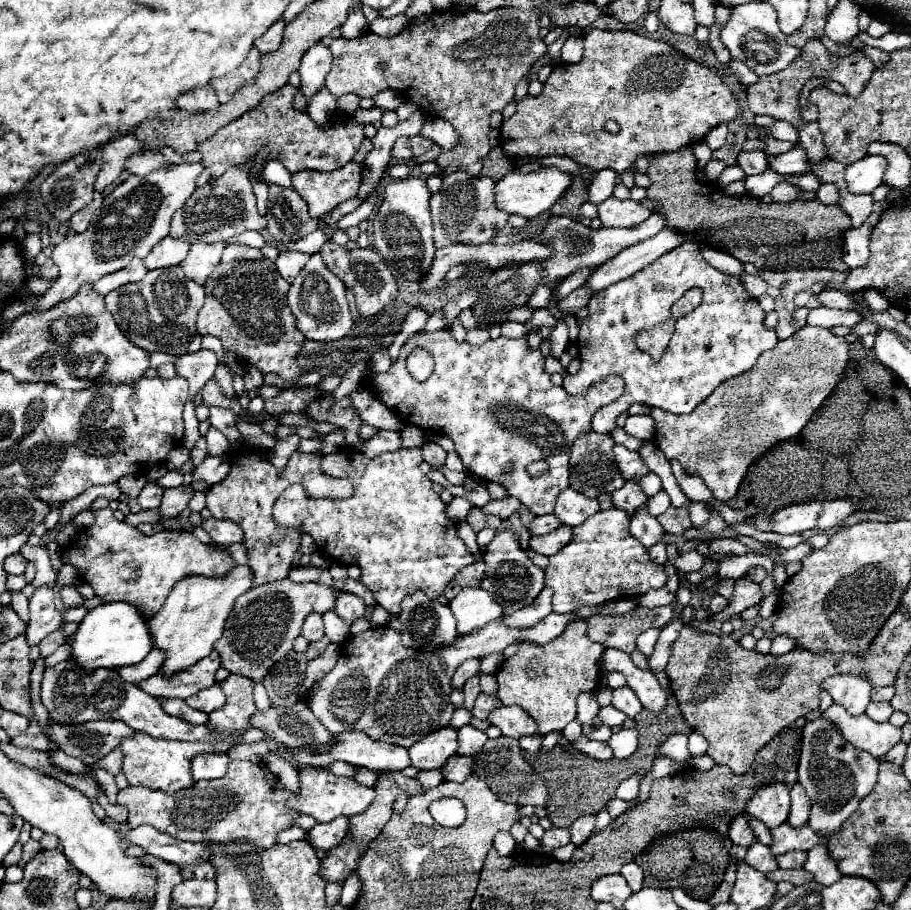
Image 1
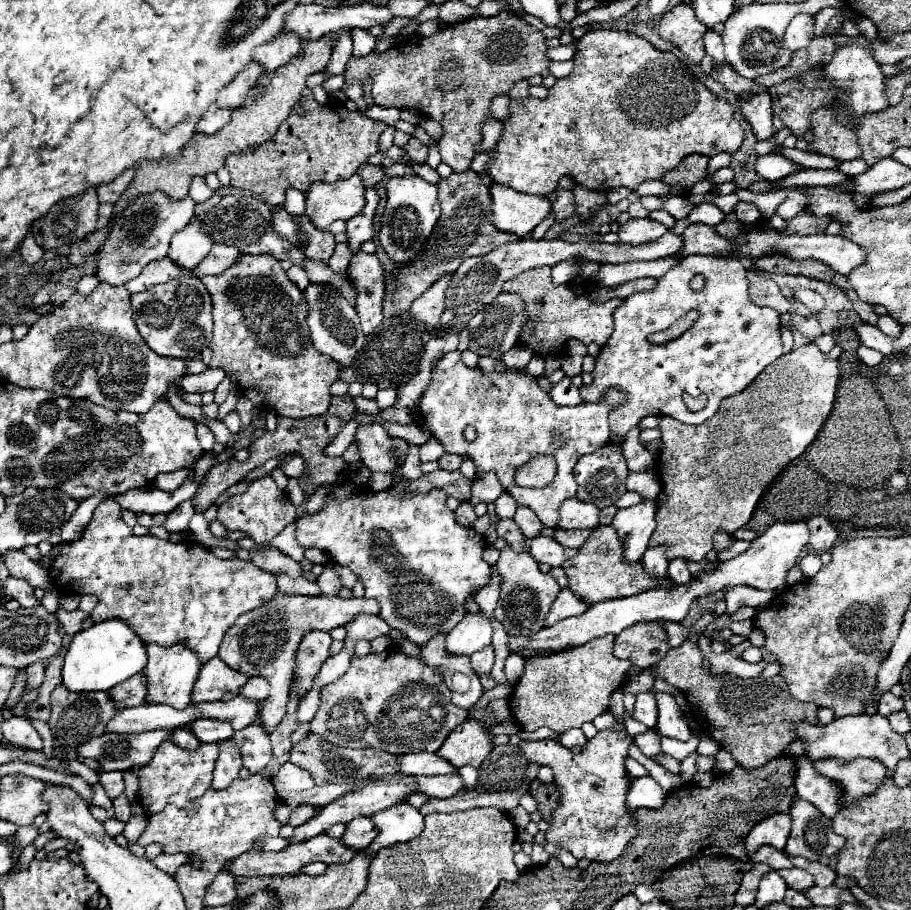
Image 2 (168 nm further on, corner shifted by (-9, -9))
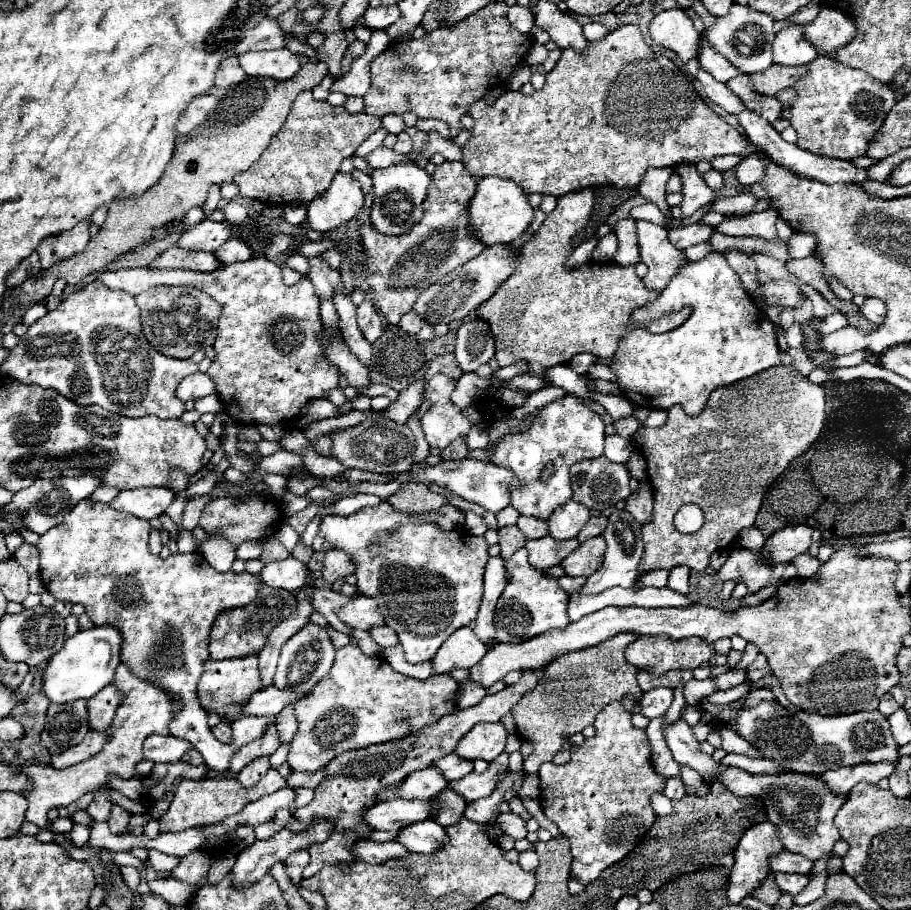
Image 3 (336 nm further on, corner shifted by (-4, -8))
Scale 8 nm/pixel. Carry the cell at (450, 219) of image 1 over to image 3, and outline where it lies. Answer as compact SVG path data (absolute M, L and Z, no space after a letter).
M443 162L431 174L427 198L423 202L423 218L411 232L401 236L385 236L375 232L371 224L361 226L361 240L365 248L365 272L367 286L373 292L379 312L389 324L397 324L399 318L413 310L415 300L435 280L443 278L457 266L479 256L485 244L469 226L469 202L475 196L477 180L465 170L461 162Z

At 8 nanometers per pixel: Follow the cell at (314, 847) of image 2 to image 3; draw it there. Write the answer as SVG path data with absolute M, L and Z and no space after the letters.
M359 840L351 846L351 854L355 862L369 862L369 864L381 864L387 862L395 856L407 856L409 852L397 844L397 842L369 842L369 840Z

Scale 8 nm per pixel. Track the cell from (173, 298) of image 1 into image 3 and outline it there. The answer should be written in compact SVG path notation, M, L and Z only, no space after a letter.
M153 286L135 296L135 302L141 310L143 334L161 354L171 358L191 358L197 350L213 346L219 304L205 292L193 286Z

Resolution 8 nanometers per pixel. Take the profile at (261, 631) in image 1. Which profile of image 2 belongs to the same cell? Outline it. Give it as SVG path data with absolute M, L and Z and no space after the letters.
M284 595L274 597L262 607L244 613L234 621L234 625L226 631L218 657L222 657L228 667L248 673L266 677L270 683L270 695L264 701L264 709L260 715L262 727L272 733L286 715L288 705L288 691L294 677L294 655L300 639L310 631L330 631L334 627L344 627L348 621L354 621L356 615L378 615L380 605L366 597L304 597L304 595Z

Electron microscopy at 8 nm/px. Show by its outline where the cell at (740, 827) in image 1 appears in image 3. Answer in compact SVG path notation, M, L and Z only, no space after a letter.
M779 852L775 856L769 858L769 866L773 872L797 872L797 874L809 874L809 870L813 868L813 862L799 856L799 854L793 854L793 852Z

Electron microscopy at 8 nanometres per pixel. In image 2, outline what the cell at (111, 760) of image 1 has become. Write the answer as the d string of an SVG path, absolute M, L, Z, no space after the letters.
M110 771L110 773L100 773L100 785L104 787L106 795L110 799L116 799L124 791L124 779L122 771Z

